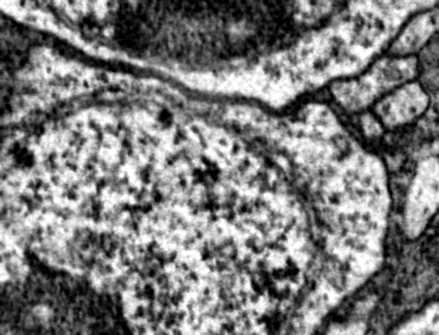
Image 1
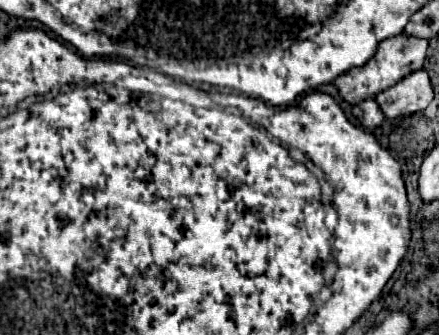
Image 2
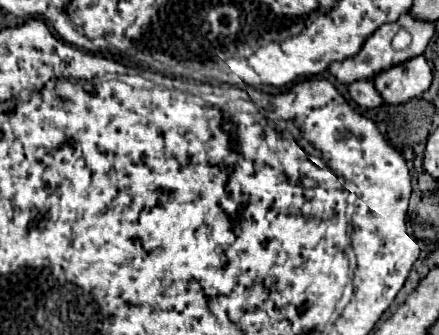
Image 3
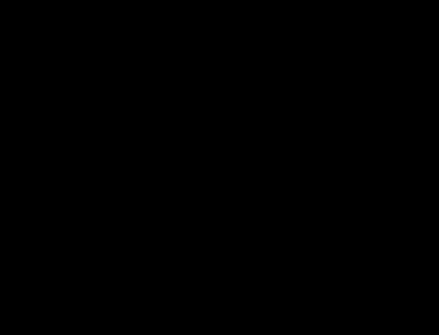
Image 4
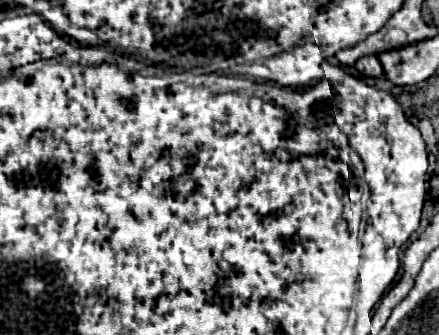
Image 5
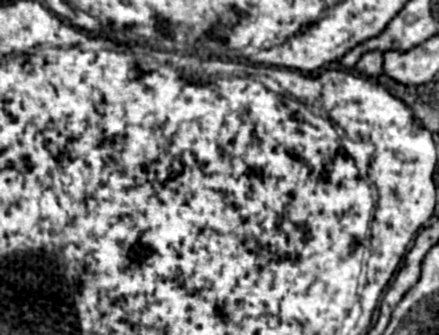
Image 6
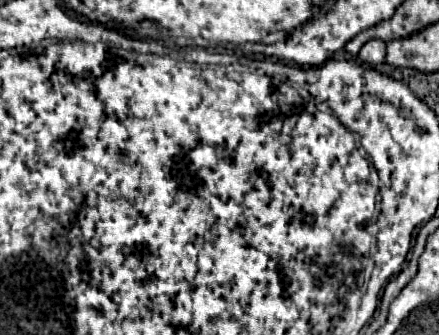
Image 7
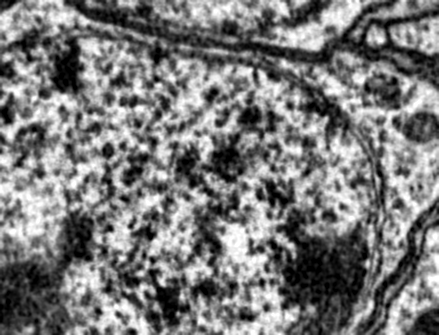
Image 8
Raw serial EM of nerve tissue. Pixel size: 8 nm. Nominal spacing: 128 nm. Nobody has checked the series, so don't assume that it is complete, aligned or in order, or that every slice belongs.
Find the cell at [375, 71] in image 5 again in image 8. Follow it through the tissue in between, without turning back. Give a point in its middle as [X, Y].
[376, 37]

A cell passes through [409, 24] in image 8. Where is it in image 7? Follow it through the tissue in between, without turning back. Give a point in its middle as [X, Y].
[430, 50]

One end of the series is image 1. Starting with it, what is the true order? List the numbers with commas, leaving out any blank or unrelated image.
1, 2, 3, 5, 6, 7, 8

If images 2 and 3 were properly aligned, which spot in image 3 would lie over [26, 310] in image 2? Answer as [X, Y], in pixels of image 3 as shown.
[33, 316]

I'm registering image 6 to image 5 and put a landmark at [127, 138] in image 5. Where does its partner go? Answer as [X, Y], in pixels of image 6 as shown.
[126, 129]

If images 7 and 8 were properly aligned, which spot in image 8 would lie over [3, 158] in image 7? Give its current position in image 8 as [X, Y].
[3, 158]

